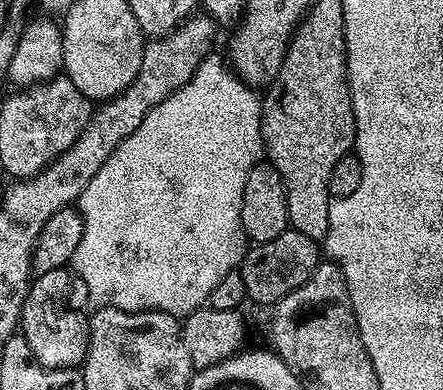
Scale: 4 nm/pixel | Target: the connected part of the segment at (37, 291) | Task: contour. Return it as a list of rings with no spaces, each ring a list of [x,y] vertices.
[[[66,268],[39,272],[31,279],[28,298],[24,298],[20,335],[28,342],[35,360],[46,368],[78,368],[90,345],[87,317],[70,305],[70,280]]]

